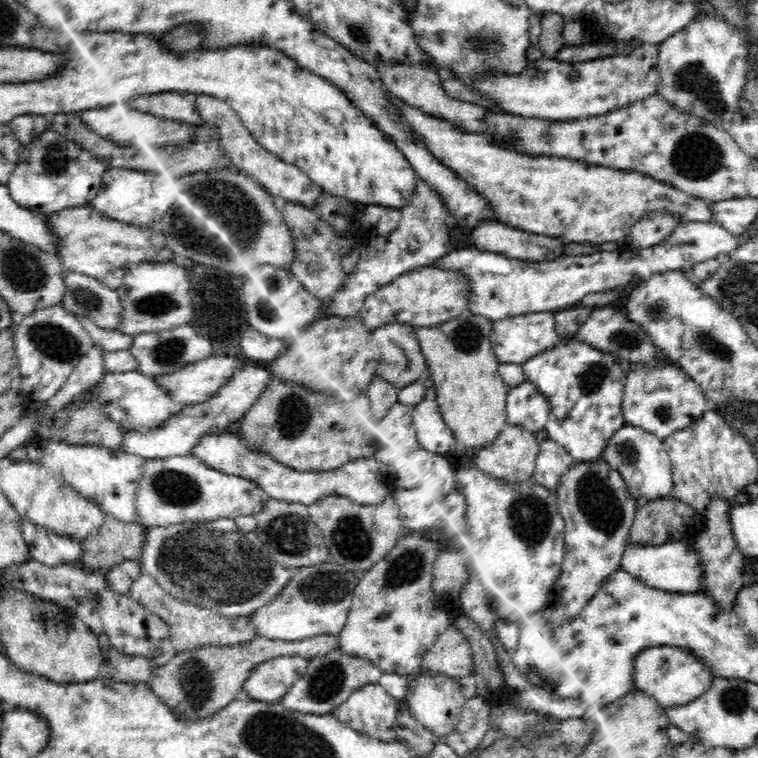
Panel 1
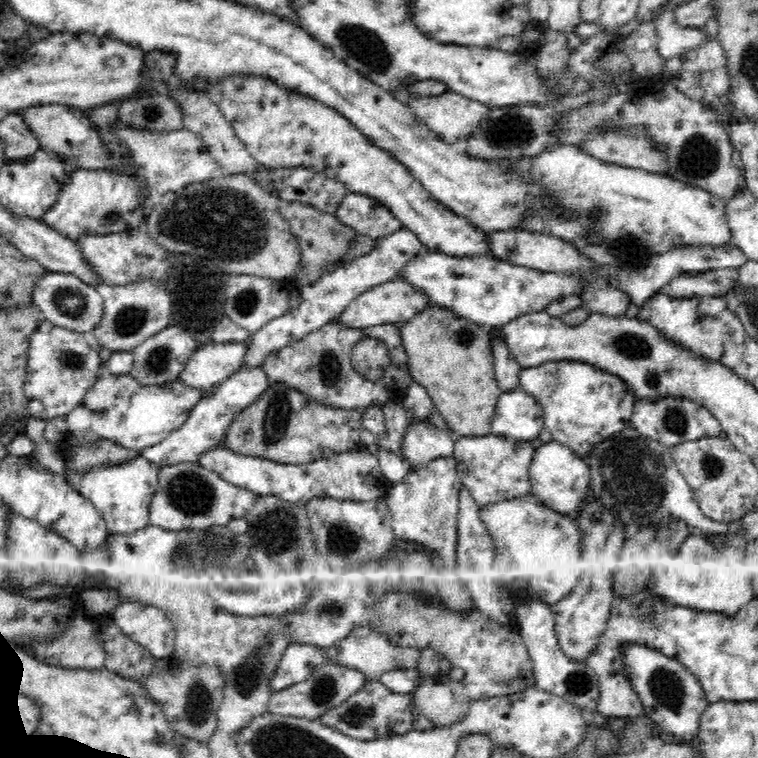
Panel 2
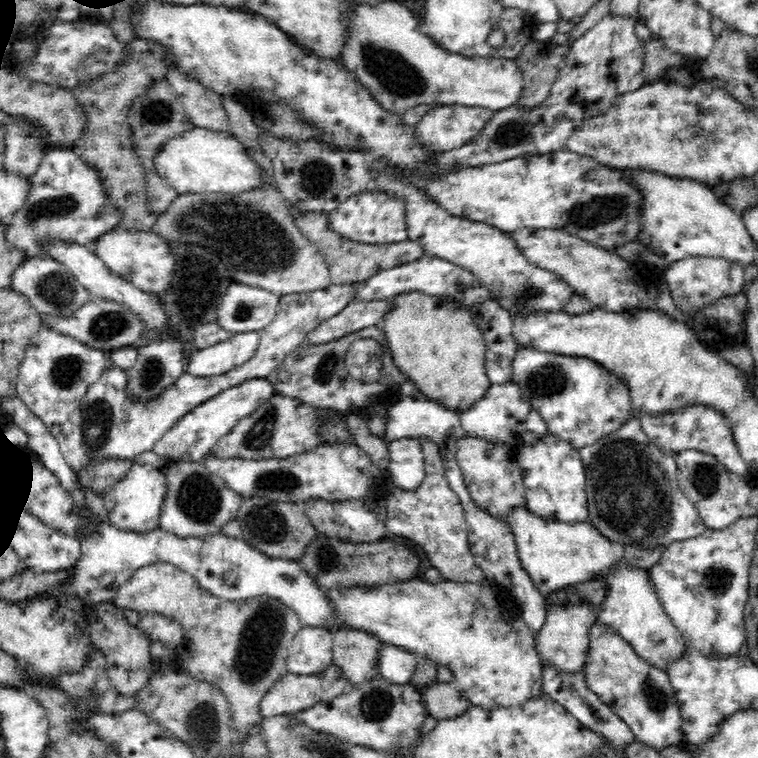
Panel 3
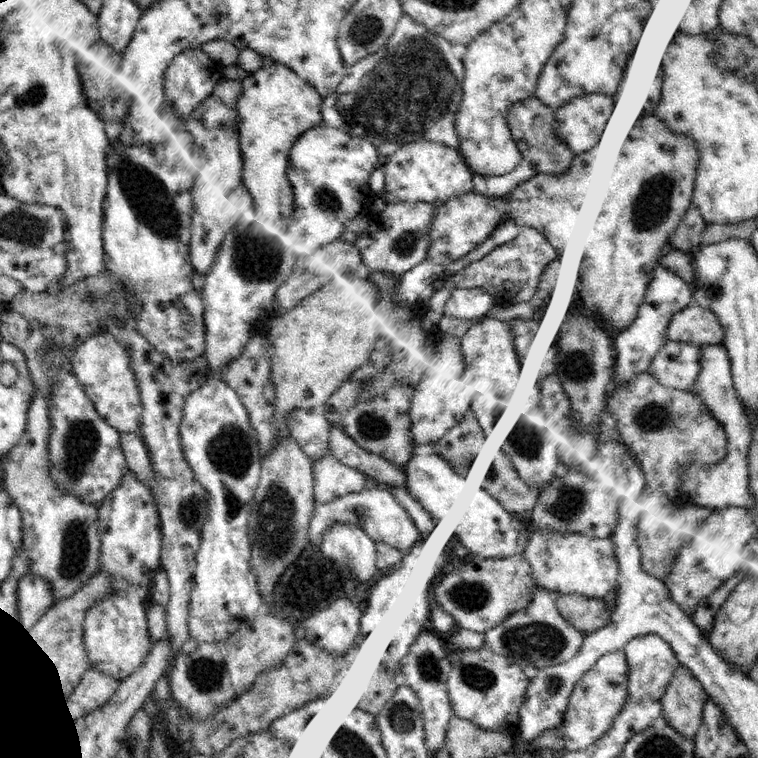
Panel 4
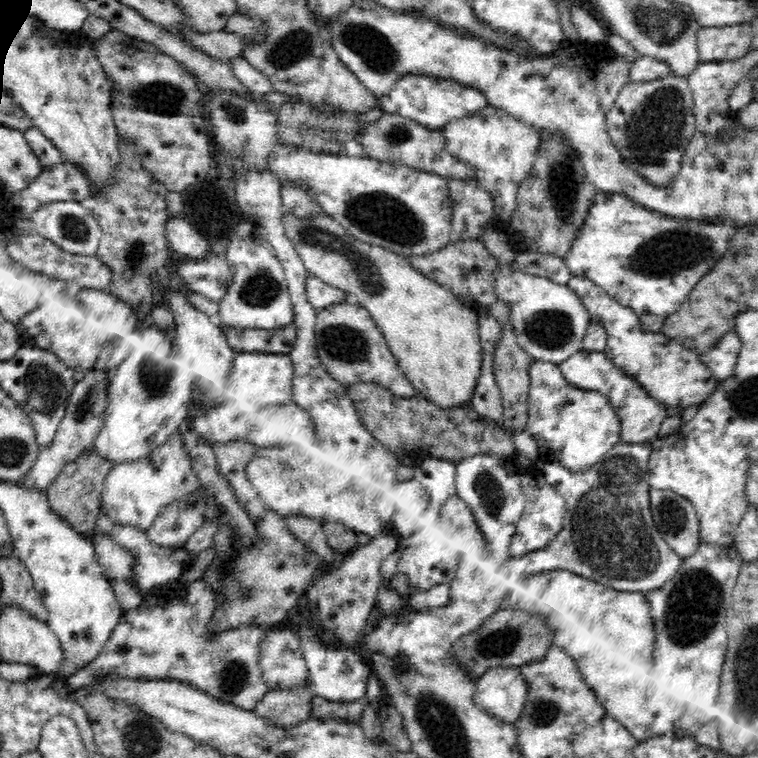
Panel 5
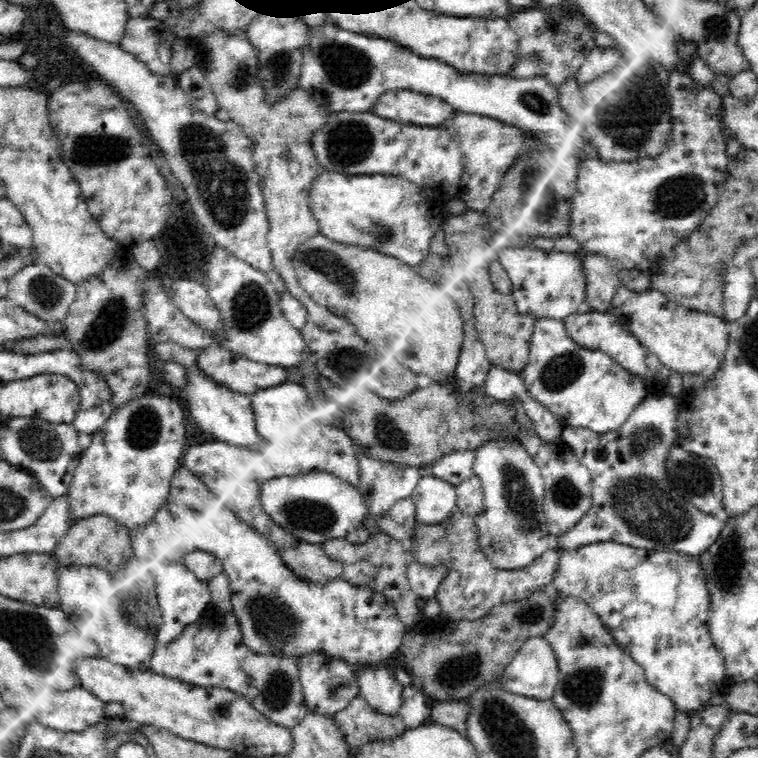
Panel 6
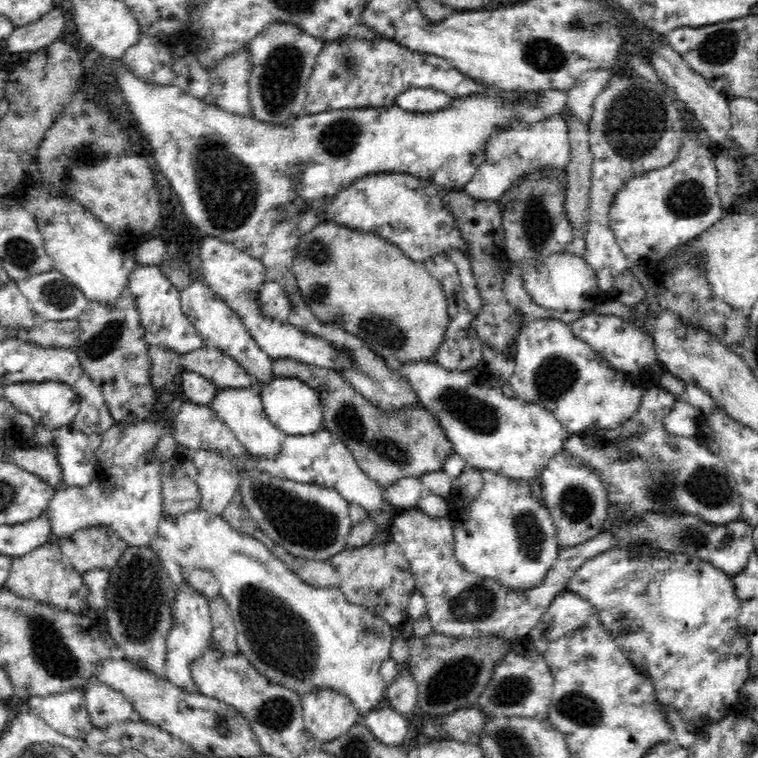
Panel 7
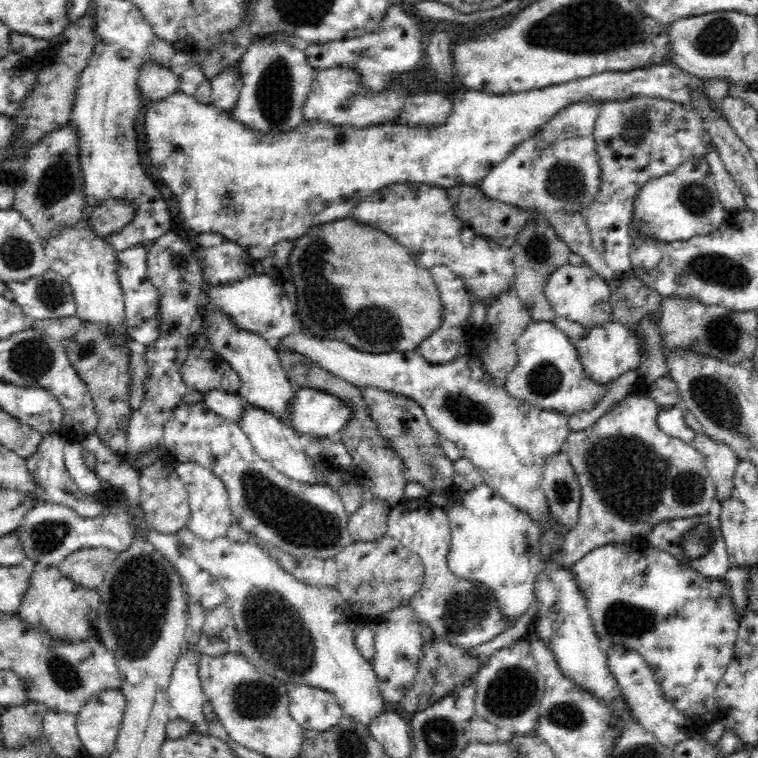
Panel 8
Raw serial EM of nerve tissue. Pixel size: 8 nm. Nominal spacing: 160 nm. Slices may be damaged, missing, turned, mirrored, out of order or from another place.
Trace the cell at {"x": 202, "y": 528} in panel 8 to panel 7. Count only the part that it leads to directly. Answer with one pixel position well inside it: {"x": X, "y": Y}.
{"x": 218, "y": 483}

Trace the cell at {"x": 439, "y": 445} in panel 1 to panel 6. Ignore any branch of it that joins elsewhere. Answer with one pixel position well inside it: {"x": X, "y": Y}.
{"x": 435, "y": 500}

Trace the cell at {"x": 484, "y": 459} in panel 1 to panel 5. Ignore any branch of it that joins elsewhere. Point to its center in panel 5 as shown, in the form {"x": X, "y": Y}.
{"x": 467, "y": 752}

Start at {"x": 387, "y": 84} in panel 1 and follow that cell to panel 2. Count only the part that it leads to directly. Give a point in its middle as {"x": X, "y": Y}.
{"x": 453, "y": 117}

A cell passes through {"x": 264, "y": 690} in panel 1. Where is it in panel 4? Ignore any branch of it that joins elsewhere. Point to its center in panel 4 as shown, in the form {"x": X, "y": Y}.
{"x": 678, "y": 364}

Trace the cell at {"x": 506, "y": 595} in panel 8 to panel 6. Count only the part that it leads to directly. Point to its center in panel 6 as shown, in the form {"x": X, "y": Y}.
{"x": 513, "y": 531}

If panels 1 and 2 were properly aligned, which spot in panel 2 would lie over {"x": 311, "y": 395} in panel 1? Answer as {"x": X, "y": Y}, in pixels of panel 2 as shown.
{"x": 295, "y": 380}

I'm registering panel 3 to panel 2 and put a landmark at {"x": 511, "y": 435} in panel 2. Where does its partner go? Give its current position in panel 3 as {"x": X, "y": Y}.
{"x": 509, "y": 427}

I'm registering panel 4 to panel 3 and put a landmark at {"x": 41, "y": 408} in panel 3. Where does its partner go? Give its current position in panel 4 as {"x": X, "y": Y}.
{"x": 519, "y": 695}

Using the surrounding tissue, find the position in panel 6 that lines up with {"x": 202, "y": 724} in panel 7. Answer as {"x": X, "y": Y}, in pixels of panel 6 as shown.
{"x": 200, "y": 716}

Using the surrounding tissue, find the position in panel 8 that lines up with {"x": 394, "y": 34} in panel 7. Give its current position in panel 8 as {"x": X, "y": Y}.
{"x": 394, "y": 40}

